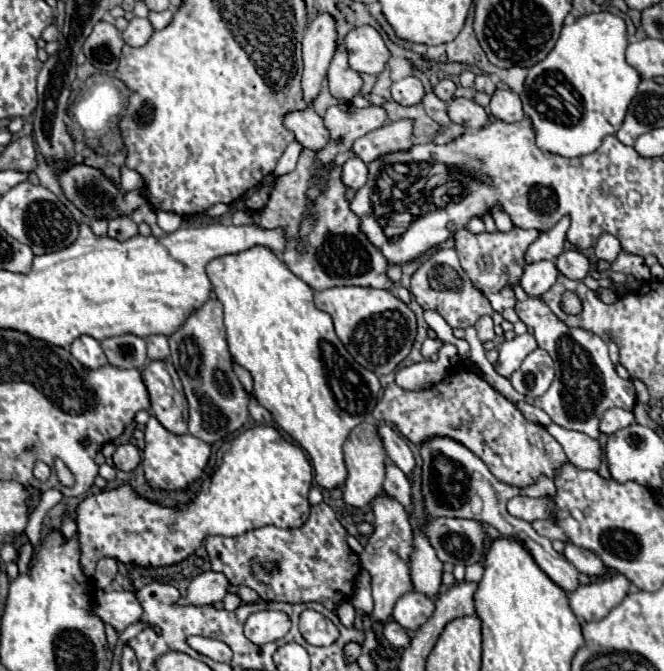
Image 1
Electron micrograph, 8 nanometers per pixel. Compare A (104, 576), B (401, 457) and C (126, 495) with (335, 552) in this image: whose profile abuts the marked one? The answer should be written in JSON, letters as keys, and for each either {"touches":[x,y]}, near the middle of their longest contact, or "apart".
{"A":"apart","B":"apart","C":{"touches":[259,527]}}

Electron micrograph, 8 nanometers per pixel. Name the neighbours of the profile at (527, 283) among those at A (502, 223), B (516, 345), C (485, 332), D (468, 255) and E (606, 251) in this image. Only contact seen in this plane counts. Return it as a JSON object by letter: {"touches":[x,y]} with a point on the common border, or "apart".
{"A":"apart","B":"apart","C":"apart","D":{"touches":[521,274]},"E":"apart"}

